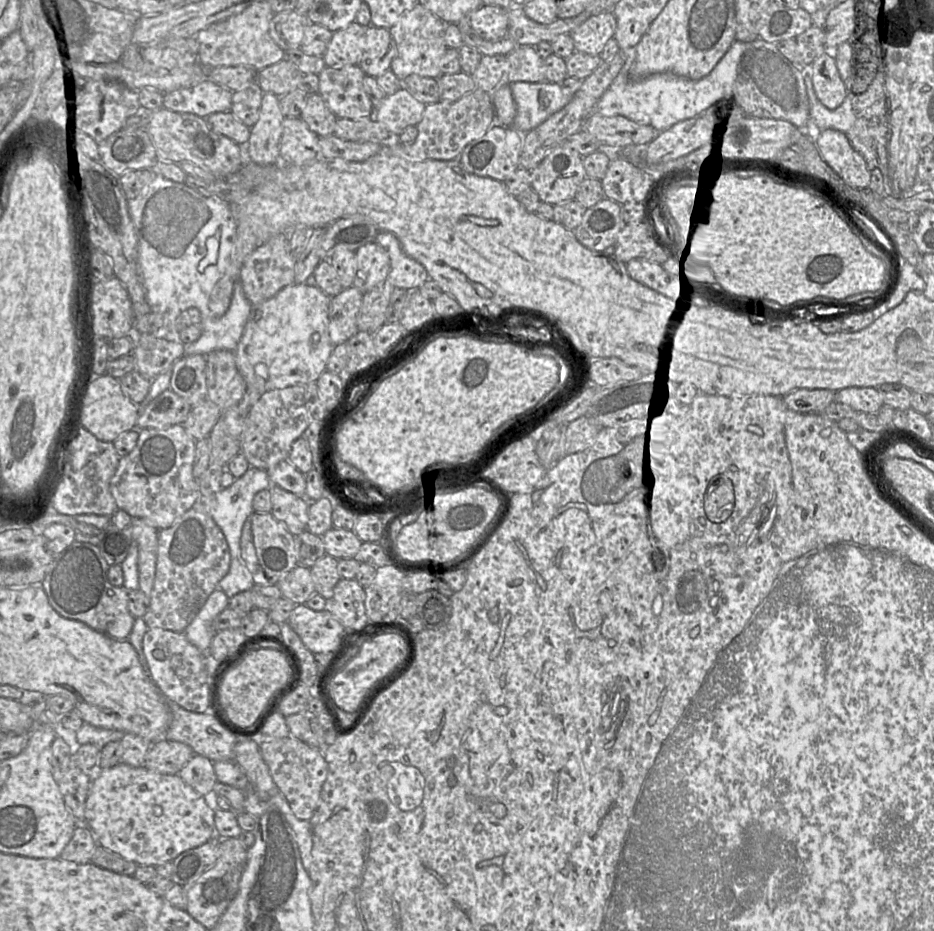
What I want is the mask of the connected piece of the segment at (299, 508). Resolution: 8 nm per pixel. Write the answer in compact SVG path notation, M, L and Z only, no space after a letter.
M270 486L271 493L271 514L280 522L283 522L287 529L294 535L307 531L308 523L308 508L310 502L306 501L303 497L300 497L292 492L284 490L278 486Z

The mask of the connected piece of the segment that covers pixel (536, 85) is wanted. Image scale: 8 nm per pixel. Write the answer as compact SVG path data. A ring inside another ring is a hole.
M548 81L514 82L509 86L516 104L516 116L510 127L522 135L537 127L549 116L562 109L573 97L565 95L560 84Z

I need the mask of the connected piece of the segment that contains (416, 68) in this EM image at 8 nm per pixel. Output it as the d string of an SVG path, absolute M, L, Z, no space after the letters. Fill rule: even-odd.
M420 4L405 12L389 28L396 46L396 54L391 61L389 70L400 80L414 74L433 78L441 76L439 61L447 50L445 32L448 24Z

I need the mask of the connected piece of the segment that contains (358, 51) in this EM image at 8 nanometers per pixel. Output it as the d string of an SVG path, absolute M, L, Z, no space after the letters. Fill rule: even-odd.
M352 22L347 27L334 31L322 56L327 68L339 69L357 65L364 51L366 26Z

